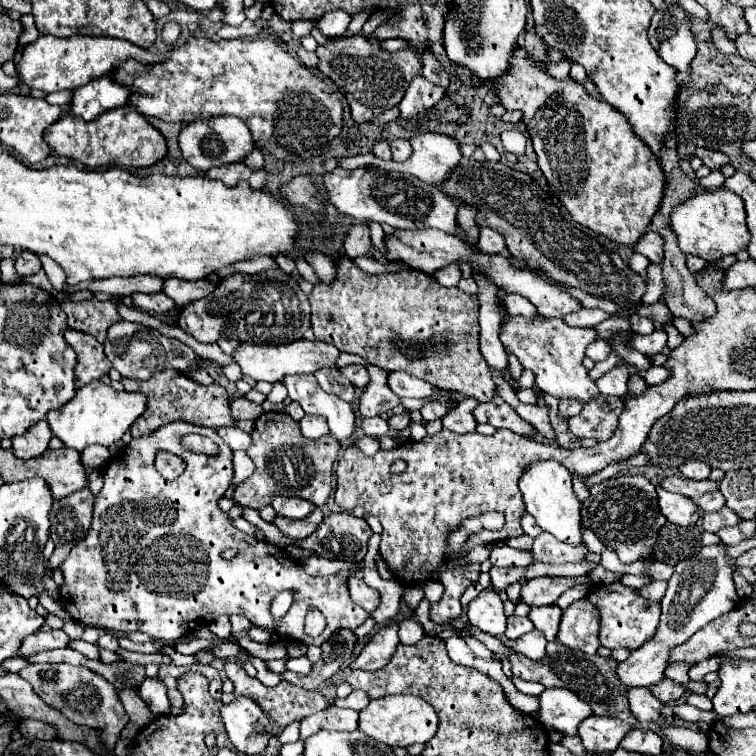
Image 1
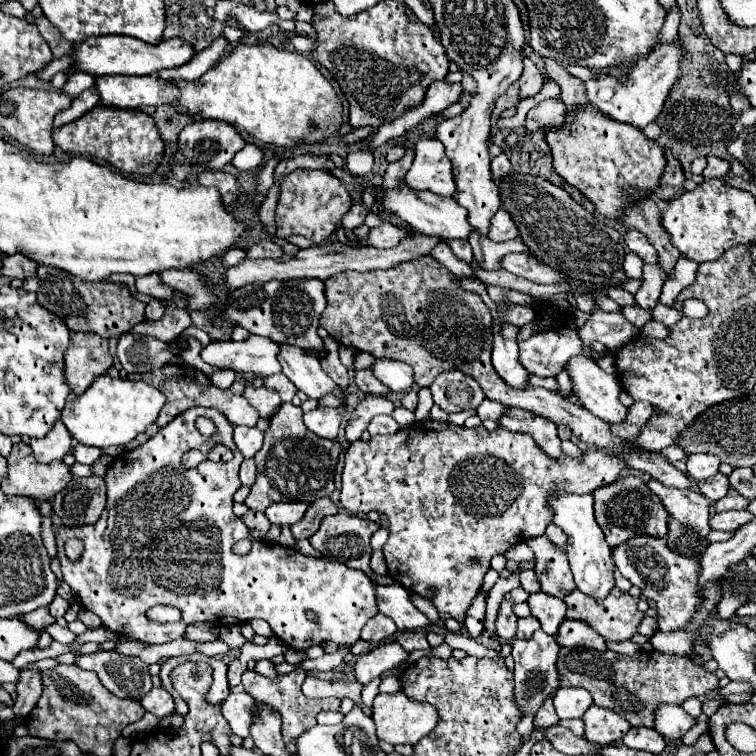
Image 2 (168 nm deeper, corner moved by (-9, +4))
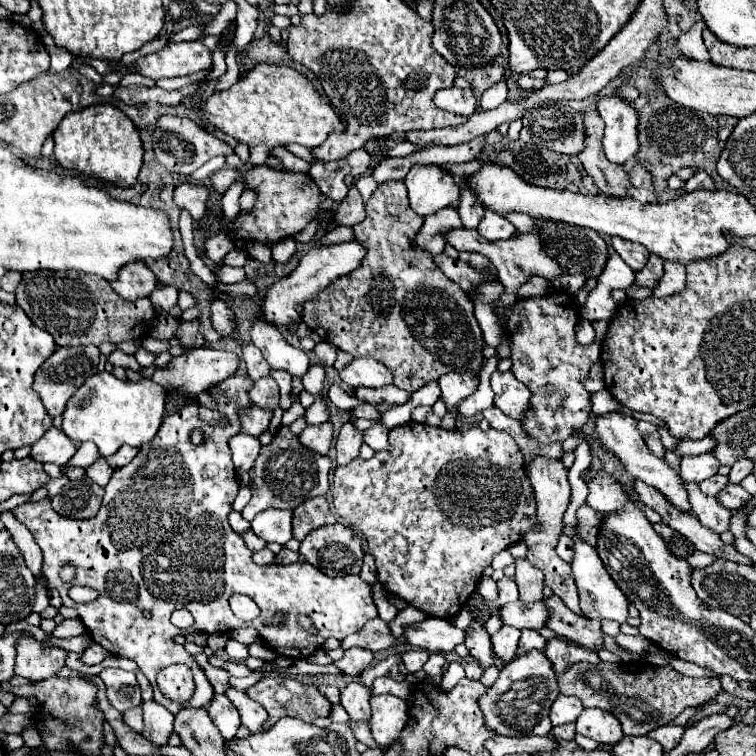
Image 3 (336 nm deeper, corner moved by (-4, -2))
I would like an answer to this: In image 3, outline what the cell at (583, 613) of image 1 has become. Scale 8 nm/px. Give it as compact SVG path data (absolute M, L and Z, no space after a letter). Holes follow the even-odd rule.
M551 638L551 640L547 640L545 654L551 660L551 664L553 664L557 674L563 668L567 668L567 666L571 666L575 662L591 662L591 664L599 664L601 662L595 650L577 646L573 642L565 640L565 638Z

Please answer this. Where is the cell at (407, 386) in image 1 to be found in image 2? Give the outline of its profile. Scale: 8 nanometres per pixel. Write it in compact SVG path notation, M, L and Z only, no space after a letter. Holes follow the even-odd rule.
M376 360L376 364L372 364L372 374L386 386L392 388L394 394L398 392L408 392L414 388L414 380L412 380L412 368L404 362L398 360Z

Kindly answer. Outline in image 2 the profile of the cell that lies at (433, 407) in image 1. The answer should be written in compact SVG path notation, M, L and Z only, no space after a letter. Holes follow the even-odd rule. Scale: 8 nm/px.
M442 372L430 386L434 402L448 414L478 408L484 400L484 392L476 380L464 376L464 372Z

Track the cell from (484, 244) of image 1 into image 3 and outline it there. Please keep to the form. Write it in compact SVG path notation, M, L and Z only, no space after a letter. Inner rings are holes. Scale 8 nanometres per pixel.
M487 210L485 218L483 218L483 220L479 222L479 226L477 226L477 232L479 232L483 238L487 238L487 240L505 240L505 238L511 238L517 230L515 230L515 226L513 226L509 220L505 220L501 214Z

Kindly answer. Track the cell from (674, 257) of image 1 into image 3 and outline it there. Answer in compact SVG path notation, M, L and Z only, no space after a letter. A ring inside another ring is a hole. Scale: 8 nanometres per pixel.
M583 110L581 112L583 126L585 126L585 148L577 154L585 172L593 178L597 188L611 198L629 198L631 196L631 180L629 174L613 162L607 162L607 156L601 146L603 138L603 120L599 118L597 110Z

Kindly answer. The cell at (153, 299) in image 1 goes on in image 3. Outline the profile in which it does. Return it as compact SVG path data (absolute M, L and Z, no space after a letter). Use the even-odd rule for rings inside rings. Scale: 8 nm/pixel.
M131 262L131 266L123 266L123 270L119 270L119 278L111 282L111 286L115 286L115 292L121 298L139 300L147 298L153 290L157 290L159 280L155 274L151 274L147 266Z

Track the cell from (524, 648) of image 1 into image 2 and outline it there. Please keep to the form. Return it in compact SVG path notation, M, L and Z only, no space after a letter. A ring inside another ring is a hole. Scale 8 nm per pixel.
M538 630L530 640L514 640L512 642L512 658L514 658L514 700L520 708L522 716L536 716L538 708L560 688L558 684L558 642L554 636L548 636L546 632Z

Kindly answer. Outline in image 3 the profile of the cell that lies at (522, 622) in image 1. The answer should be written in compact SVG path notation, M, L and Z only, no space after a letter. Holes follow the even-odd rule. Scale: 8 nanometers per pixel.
M521 630L517 652L527 652L527 650L533 650L533 648L543 650L545 644L547 644L547 640L537 630Z

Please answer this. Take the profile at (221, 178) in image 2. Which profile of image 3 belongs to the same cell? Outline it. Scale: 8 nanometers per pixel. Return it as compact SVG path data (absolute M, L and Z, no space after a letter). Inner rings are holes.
M181 182L177 188L175 188L175 204L179 208L187 208L191 212L191 216L195 220L201 220L207 216L209 208L207 208L207 200L209 200L209 190L207 186L203 184L197 184L197 182Z

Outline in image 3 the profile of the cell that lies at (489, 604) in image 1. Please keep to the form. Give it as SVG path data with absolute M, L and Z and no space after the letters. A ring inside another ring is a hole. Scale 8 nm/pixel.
M501 626L497 634L491 636L491 644L493 644L493 652L503 658L505 662L511 662L515 652L517 652L517 640L519 640L519 630L515 630L513 626Z

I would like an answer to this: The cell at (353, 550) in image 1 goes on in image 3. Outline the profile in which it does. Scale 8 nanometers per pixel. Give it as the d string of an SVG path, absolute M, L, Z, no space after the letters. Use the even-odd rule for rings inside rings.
M335 522L313 530L303 542L299 552L309 564L323 570L327 576L359 574L363 564L361 536L349 526Z

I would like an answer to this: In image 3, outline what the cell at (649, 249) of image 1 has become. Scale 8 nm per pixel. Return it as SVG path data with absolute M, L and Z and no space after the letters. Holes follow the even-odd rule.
M611 238L611 246L615 248L615 252L637 272L647 264L647 250L643 250L643 246L639 246L637 242L627 242L623 238Z

